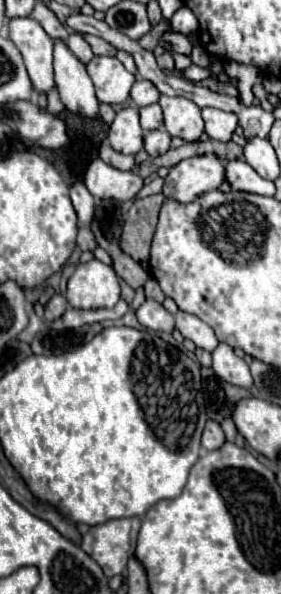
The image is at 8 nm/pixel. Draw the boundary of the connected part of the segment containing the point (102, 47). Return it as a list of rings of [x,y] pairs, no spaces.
[[[84,35],[84,39],[92,47],[94,55],[116,55],[116,49],[110,43],[106,43],[104,39],[100,39],[96,35]]]

